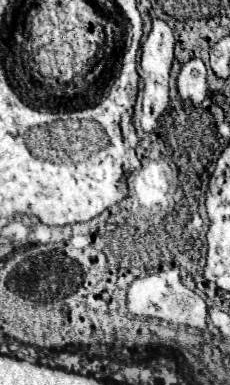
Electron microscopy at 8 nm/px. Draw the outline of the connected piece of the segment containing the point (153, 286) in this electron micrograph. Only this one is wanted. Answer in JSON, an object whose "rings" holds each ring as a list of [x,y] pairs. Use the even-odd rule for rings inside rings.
{"rings":[[[176,268],[134,280],[126,294],[126,308],[132,316],[158,318],[158,320],[166,320],[170,324],[184,324],[184,326],[192,326],[198,330],[206,330],[208,306],[202,296],[198,296],[196,292],[192,292],[190,288],[186,288],[182,284],[180,272]]]}

